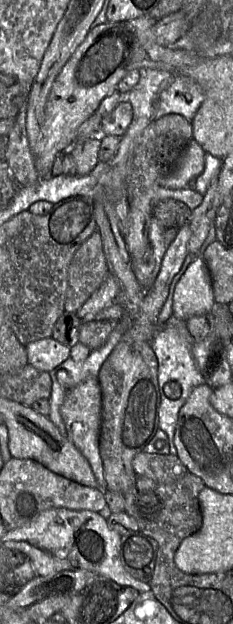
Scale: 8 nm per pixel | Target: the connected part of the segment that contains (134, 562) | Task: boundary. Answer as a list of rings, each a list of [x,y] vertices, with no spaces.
[[[140,531],[121,536],[120,559],[134,578],[150,583],[158,550],[157,542]]]

